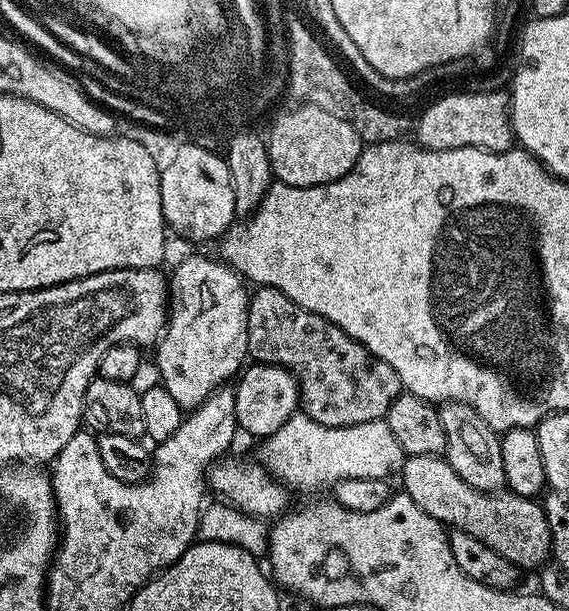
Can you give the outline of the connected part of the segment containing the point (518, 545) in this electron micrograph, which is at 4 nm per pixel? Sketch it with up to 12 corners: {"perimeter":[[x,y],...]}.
{"perimeter":[[409,455],[404,494],[523,571],[552,554],[535,499],[474,490],[445,457]]}

